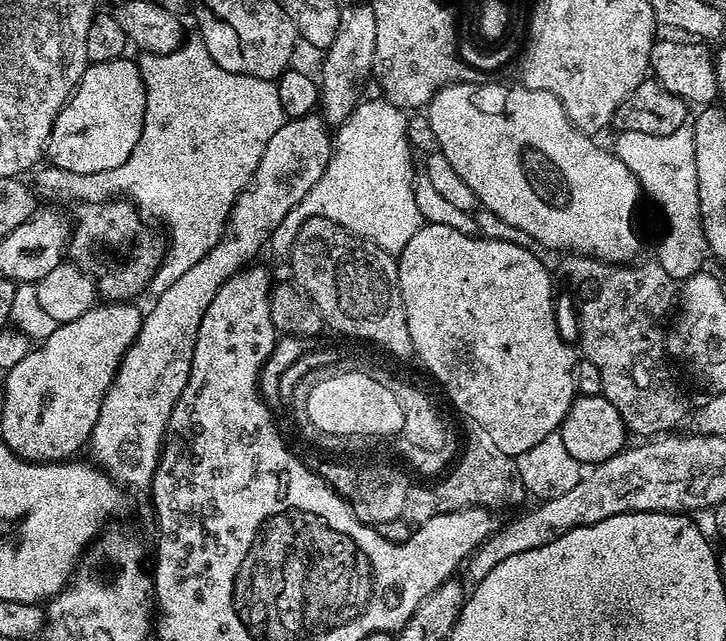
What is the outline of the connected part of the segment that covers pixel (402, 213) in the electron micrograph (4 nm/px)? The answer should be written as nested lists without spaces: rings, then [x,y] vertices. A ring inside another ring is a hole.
[[[361,99],[344,123],[335,129],[332,157],[322,178],[314,182],[310,194],[270,233],[271,247],[284,254],[291,253],[300,227],[310,218],[321,216],[361,240],[399,254],[422,227],[414,198],[414,151],[407,140],[407,122],[405,109],[395,108],[389,100]]]

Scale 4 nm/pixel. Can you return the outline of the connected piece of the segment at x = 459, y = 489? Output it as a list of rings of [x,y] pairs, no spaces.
[[[472,431],[472,437],[464,436],[462,444],[464,453],[459,453],[450,471],[443,477],[442,487],[436,496],[424,496],[424,492],[408,496],[408,522],[419,526],[428,520],[428,512],[437,516],[443,512],[463,512],[466,508],[512,508],[526,499],[525,480],[516,469],[515,459],[504,459],[484,431]]]

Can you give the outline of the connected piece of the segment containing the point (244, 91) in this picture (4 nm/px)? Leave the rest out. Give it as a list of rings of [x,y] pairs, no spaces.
[[[198,36],[189,37],[170,54],[145,53],[139,57],[138,66],[146,90],[146,114],[134,154],[130,154],[122,166],[114,166],[114,170],[98,174],[70,174],[61,168],[40,166],[31,173],[30,187],[44,202],[72,199],[75,202],[99,204],[101,200],[127,198],[145,217],[153,216],[168,224],[164,261],[147,286],[147,291],[157,297],[174,286],[174,282],[178,282],[178,278],[182,278],[182,274],[186,274],[194,262],[202,262],[202,258],[206,258],[206,254],[210,254],[210,250],[214,250],[216,243],[222,239],[234,202],[251,184],[252,175],[258,170],[258,162],[262,162],[266,142],[278,134],[286,117],[282,104],[278,102],[278,90],[273,81],[223,70],[210,58]]]

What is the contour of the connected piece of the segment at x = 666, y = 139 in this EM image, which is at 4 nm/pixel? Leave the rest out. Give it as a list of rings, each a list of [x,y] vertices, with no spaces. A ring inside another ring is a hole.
[[[685,122],[674,130],[674,134],[638,134],[622,132],[615,137],[616,157],[636,175],[641,189],[664,211],[668,229],[660,240],[654,253],[655,259],[670,274],[670,278],[683,282],[695,272],[705,267],[704,256],[708,243],[704,237],[704,227],[700,221],[698,202],[698,166],[694,162],[694,130],[692,124]]]

